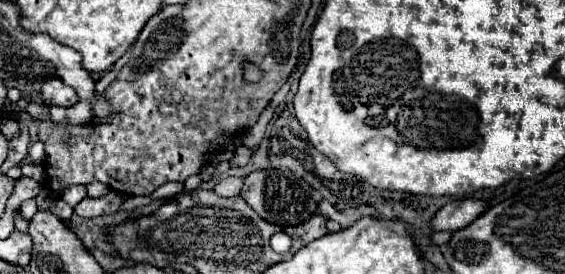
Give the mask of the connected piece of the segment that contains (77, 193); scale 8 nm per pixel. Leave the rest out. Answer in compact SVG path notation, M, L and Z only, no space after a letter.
M69 186L63 190L61 198L69 204L69 206L77 206L83 198L85 198L85 186Z

